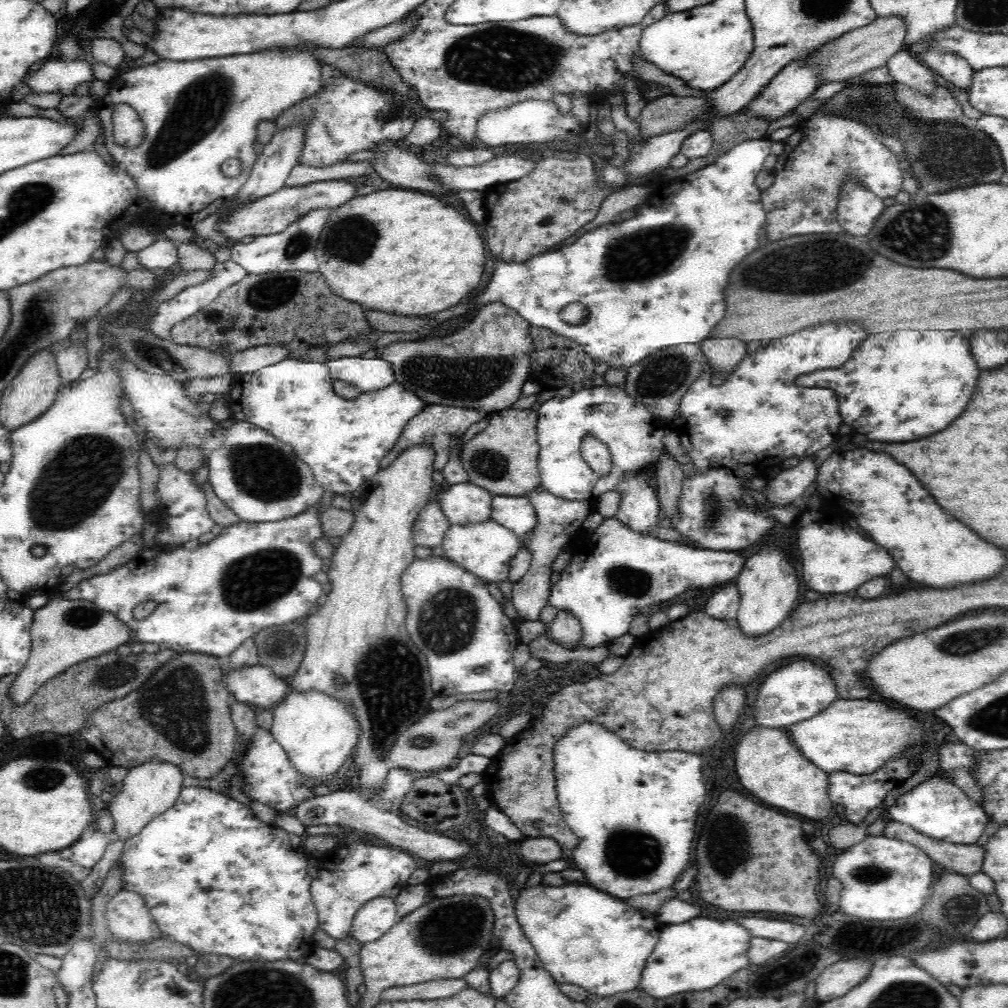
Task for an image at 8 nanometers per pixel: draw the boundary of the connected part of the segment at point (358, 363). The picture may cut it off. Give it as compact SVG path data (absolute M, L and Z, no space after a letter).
M340 358L340 360L330 360L326 364L330 368L330 376L334 382L348 382L348 384L360 388L362 394L378 392L378 390L388 388L390 384L396 382L394 368L382 358Z

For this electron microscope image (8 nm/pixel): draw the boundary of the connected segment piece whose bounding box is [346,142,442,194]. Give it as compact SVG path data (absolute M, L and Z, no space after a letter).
M382 142L370 150L354 152L346 160L360 162L368 160L374 164L374 170L392 184L392 188L412 188L420 192L442 192L434 182L432 168L428 160L420 160L406 146L396 146L396 142Z

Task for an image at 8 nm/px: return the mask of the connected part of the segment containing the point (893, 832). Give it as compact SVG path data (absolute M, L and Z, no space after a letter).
M886 822L884 836L914 844L916 848L922 848L922 852L926 852L936 866L946 868L952 874L960 874L964 878L970 878L976 872L982 872L986 850L980 846L974 846L974 844L966 846L966 844L950 844L950 842L932 840L928 836L918 834L910 826L898 824L898 822Z

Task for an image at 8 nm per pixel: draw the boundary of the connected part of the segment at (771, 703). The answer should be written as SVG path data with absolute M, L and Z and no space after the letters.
M806 658L800 662L792 662L780 670L768 670L760 678L758 698L752 706L752 714L756 718L756 726L762 728L786 728L790 724L798 724L802 720L810 720L818 712L826 710L834 700L838 700L838 688L832 676L818 668L816 664L808 662Z

